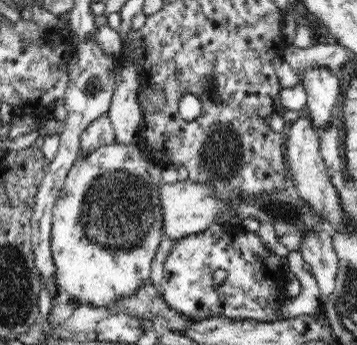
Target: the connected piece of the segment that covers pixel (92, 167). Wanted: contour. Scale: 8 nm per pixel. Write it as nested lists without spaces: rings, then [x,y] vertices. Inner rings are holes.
[[[124,144],[114,145],[102,145],[98,149],[94,149],[90,154],[86,156],[79,156],[74,165],[67,173],[67,178],[64,183],[63,189],[60,191],[56,205],[54,205],[53,222],[51,227],[51,252],[52,259],[55,265],[54,270],[54,283],[53,290],[55,291],[55,297],[57,301],[73,301],[76,307],[79,305],[90,305],[90,307],[104,307],[104,309],[113,309],[116,307],[122,299],[128,299],[128,297],[134,297],[142,287],[144,287],[144,281],[150,281],[151,263],[155,258],[155,255],[162,243],[164,235],[164,210],[162,210],[162,200],[160,198],[159,189],[157,185],[128,185],[134,183],[132,179],[124,179],[120,175],[120,171],[124,169],[124,163],[126,163],[126,147]]]

